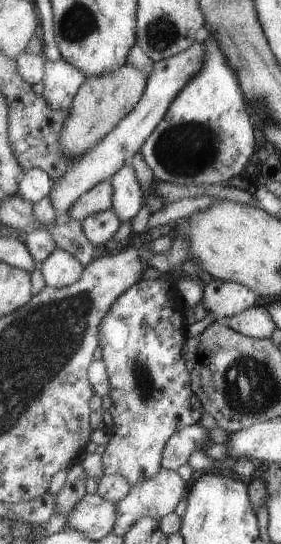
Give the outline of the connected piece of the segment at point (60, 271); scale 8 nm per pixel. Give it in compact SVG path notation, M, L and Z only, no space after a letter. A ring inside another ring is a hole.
M57 249L40 265L47 286L64 288L82 278L85 266L68 251Z

